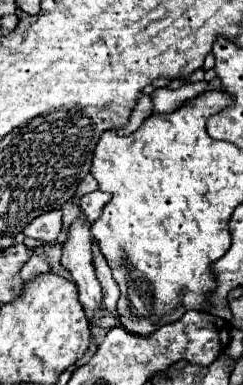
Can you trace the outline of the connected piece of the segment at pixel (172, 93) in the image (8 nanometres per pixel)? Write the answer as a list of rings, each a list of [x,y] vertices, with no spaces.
[[[195,82],[195,84],[183,84],[179,88],[159,88],[151,94],[153,102],[153,114],[171,114],[171,110],[183,106],[187,100],[199,96],[207,88],[207,82]]]

